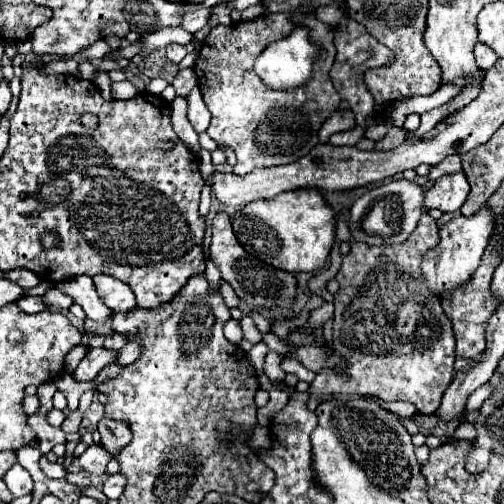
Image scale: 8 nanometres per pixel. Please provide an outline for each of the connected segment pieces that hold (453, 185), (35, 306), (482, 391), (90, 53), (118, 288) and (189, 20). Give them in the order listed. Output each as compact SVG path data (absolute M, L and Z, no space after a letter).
M445 174L441 176L433 188L425 194L425 208L439 208L441 212L455 212L463 206L469 194L467 176L461 174Z
M21 296L17 302L15 302L23 312L39 312L39 310L43 310L45 306L43 306L43 300L37 296Z
M489 384L477 388L477 390L469 396L469 400L467 400L467 412L471 412L471 410L479 410L481 404L491 396L491 390L493 390L493 388L491 388Z
M97 40L97 42L91 44L89 48L83 48L83 50L79 52L79 56L85 58L85 60L95 60L95 58L105 56L107 52L111 52L111 48L107 46L107 42L105 42L105 40Z
M97 274L93 276L95 290L99 298L113 310L113 312L131 312L135 308L135 296L131 288L113 276L107 274Z
M199 8L199 10L195 10L195 12L187 12L187 14L185 14L183 28L185 28L187 32L195 34L195 32L199 32L201 28L205 28L205 26L209 24L211 16L213 16L213 8Z

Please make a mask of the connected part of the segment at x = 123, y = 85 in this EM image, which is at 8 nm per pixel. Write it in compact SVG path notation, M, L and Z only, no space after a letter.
M125 80L125 82L113 82L111 84L111 93L113 98L131 98L131 96L135 96L139 90L129 82L129 80Z

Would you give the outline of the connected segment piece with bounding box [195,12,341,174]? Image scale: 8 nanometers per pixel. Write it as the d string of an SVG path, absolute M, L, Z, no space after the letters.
M291 12L265 14L251 22L213 26L203 42L201 52L197 54L195 74L199 78L203 100L211 112L207 134L217 144L227 144L235 150L235 174L247 174L253 168L291 164L303 158L317 144L317 132L321 124L339 106L341 96L329 80L329 70L335 60L333 30L315 16L307 16L305 20L297 22L309 26L311 38L325 48L309 84L285 92L275 92L269 90L253 72L253 62L263 52L263 48L275 40L281 40L295 28L291 16Z

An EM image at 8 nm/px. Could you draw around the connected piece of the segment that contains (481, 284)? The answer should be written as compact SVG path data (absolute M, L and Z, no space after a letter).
M493 236L489 246L485 248L483 260L477 268L477 272L473 274L473 278L465 284L465 288L457 288L453 294L447 294L441 304L443 304L443 312L447 314L447 318L453 324L453 332L455 332L457 358L473 358L479 356L485 350L485 330L487 330L487 322L489 316L493 316L493 312L497 310L497 304L489 292L489 282L493 276L493 270L499 266L499 256L501 256L501 248L497 248L497 240L499 236Z

